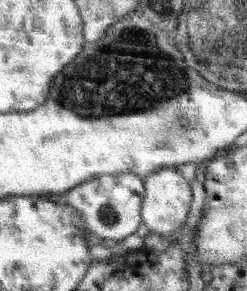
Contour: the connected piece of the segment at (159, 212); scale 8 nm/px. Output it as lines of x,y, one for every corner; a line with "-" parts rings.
159,168
143,178
144,196
141,205
142,222
151,232
171,235
187,220
192,201
192,188
179,169

